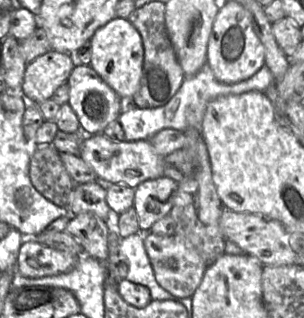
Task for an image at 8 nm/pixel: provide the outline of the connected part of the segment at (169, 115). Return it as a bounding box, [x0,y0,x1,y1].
[117,62,275,141]

